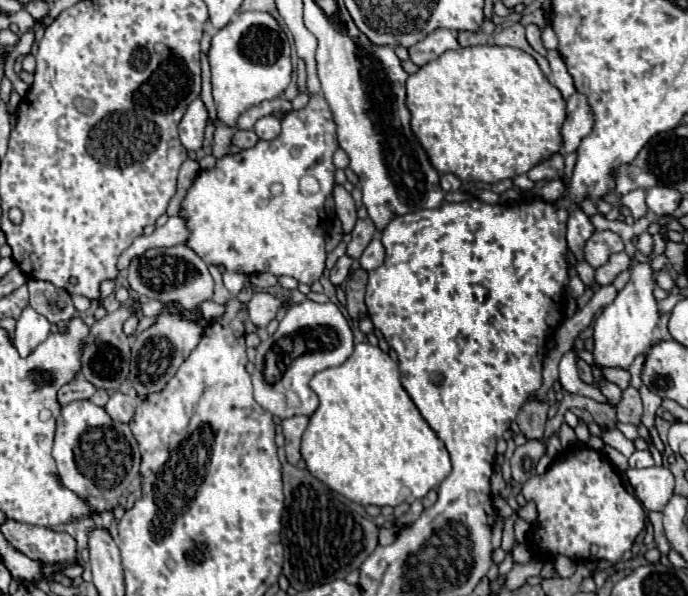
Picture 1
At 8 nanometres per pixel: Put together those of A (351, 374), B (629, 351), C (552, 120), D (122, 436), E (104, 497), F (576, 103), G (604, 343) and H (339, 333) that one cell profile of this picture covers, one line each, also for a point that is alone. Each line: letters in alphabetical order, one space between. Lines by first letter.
A
B G
C
D E
F
H

